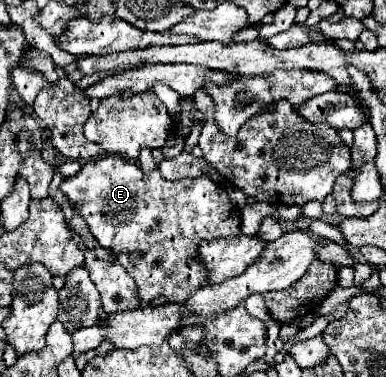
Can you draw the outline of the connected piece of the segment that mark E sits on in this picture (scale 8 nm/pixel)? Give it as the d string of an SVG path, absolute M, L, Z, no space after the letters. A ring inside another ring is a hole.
M121 156L89 160L75 176L63 180L63 194L79 206L79 212L87 220L89 230L97 242L119 256L121 266L137 282L139 298L145 304L159 296L165 296L169 302L185 302L191 292L205 286L207 270L203 264L199 264L201 260L197 258L197 244L201 240L237 236L241 226L241 210L229 200L229 194L221 184L209 178L183 178L169 182L159 174L159 170L143 172L137 162L125 160ZM135 250L141 254L141 260L139 264L129 264L127 254Z

